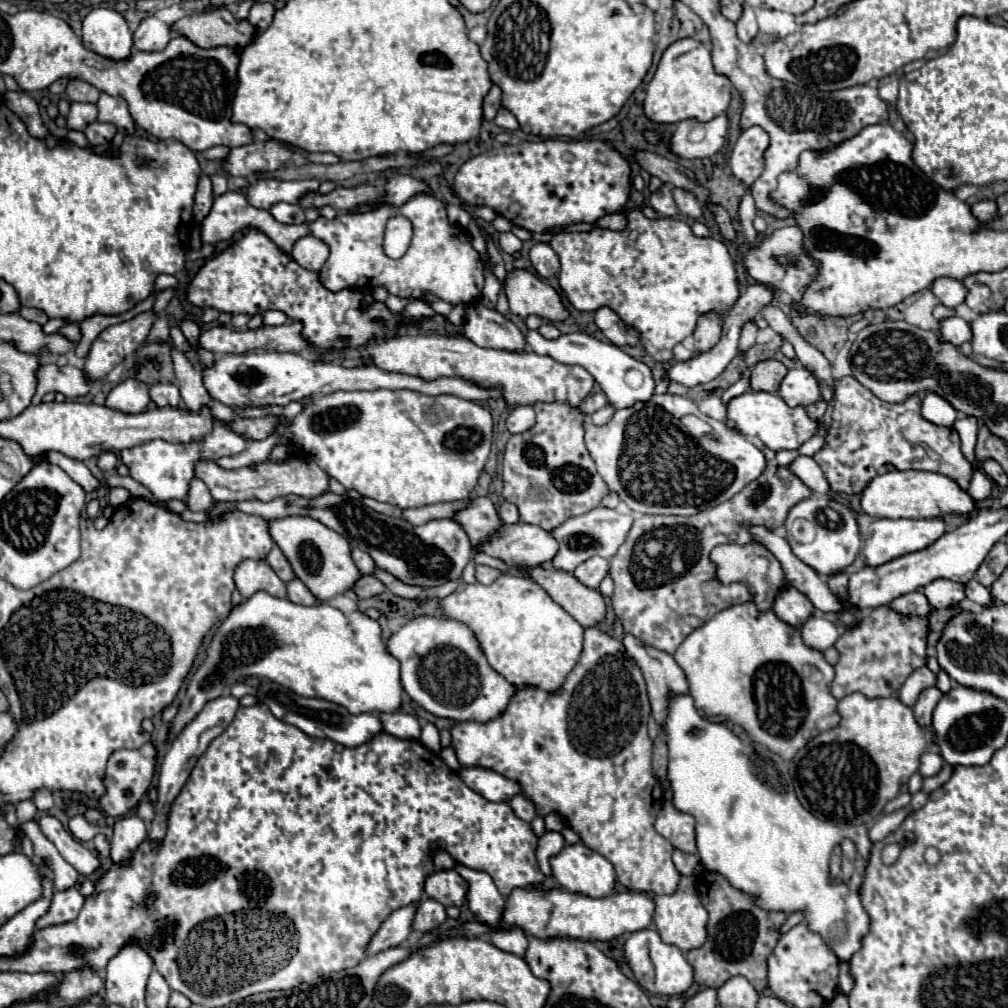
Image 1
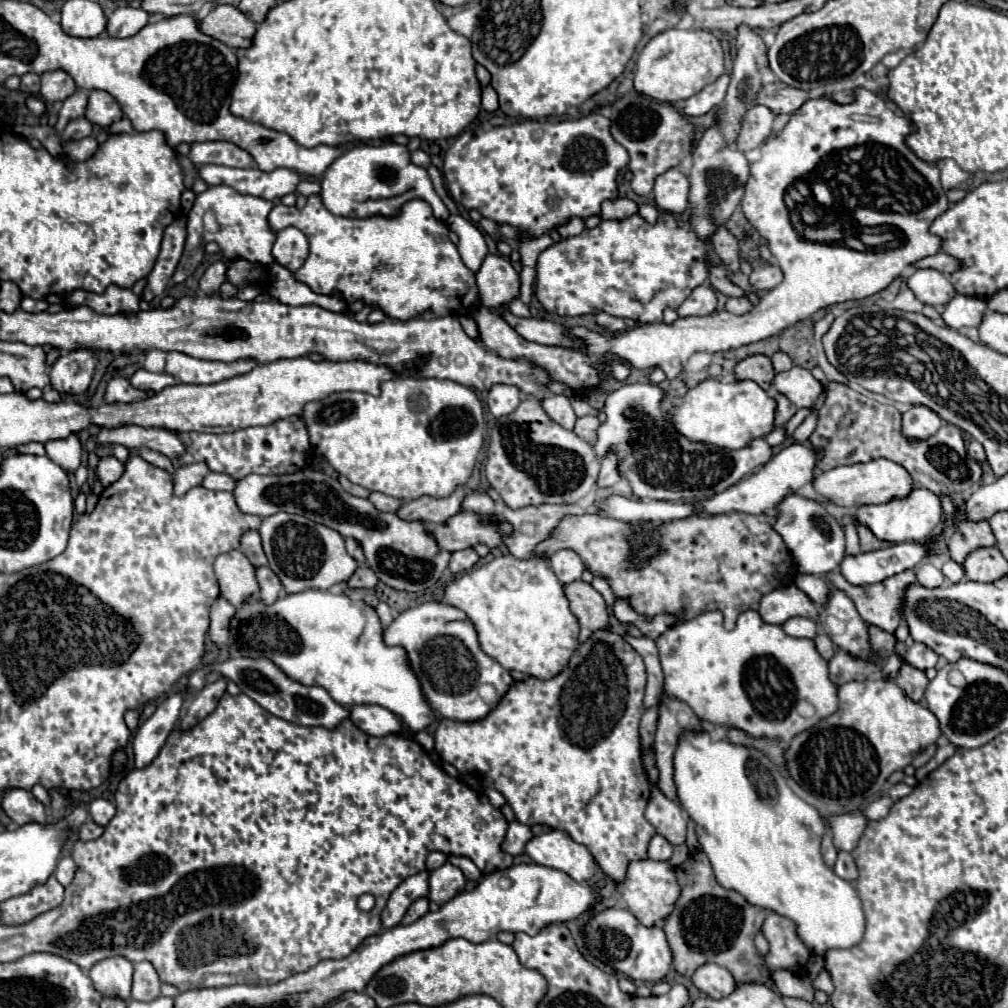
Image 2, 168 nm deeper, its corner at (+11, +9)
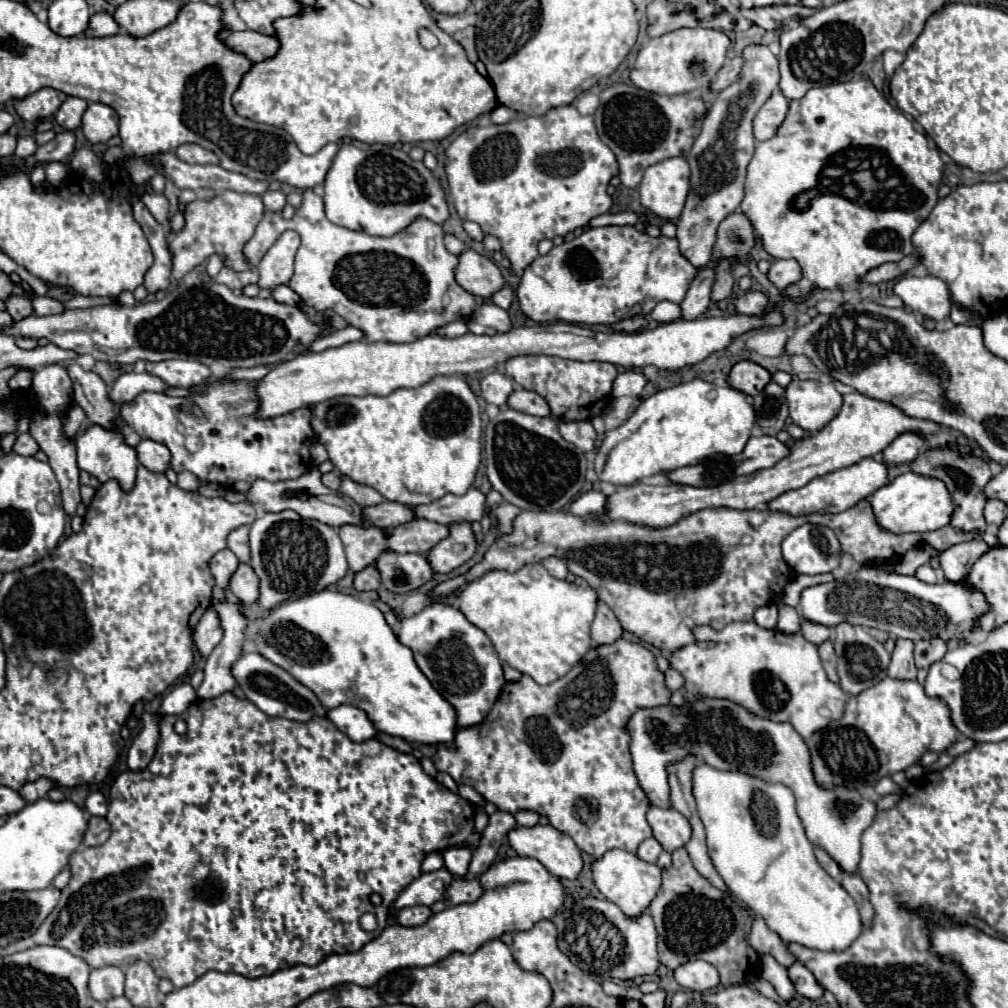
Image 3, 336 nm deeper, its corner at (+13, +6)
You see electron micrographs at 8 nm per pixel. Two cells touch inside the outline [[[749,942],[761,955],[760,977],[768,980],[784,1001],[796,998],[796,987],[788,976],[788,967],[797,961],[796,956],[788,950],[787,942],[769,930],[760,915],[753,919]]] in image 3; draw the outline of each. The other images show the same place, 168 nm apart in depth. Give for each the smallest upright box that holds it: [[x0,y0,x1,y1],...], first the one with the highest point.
[[749,915,797,967],[760,954,797,1001]]

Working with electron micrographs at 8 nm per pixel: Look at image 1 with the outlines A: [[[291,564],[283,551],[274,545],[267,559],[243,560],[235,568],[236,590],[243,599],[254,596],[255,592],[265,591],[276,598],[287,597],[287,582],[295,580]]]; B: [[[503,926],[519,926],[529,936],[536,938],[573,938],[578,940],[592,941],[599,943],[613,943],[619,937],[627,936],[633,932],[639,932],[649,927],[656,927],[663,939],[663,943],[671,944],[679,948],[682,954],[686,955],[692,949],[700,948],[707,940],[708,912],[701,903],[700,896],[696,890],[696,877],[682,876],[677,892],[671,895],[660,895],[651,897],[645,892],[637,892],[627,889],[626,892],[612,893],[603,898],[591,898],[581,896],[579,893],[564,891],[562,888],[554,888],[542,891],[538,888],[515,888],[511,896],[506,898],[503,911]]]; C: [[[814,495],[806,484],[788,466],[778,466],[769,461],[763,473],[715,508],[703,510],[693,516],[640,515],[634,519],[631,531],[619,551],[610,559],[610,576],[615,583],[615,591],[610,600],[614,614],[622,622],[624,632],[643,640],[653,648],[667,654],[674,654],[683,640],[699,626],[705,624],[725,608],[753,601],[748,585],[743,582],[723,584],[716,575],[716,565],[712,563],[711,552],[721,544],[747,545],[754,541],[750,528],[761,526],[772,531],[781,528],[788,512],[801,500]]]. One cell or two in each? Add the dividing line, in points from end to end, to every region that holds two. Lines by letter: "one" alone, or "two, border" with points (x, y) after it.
A: two, border (266, 559), (266, 562), (275, 574), (285, 583)
B: two, border (654, 897), (654, 911), (653, 925)
C: one

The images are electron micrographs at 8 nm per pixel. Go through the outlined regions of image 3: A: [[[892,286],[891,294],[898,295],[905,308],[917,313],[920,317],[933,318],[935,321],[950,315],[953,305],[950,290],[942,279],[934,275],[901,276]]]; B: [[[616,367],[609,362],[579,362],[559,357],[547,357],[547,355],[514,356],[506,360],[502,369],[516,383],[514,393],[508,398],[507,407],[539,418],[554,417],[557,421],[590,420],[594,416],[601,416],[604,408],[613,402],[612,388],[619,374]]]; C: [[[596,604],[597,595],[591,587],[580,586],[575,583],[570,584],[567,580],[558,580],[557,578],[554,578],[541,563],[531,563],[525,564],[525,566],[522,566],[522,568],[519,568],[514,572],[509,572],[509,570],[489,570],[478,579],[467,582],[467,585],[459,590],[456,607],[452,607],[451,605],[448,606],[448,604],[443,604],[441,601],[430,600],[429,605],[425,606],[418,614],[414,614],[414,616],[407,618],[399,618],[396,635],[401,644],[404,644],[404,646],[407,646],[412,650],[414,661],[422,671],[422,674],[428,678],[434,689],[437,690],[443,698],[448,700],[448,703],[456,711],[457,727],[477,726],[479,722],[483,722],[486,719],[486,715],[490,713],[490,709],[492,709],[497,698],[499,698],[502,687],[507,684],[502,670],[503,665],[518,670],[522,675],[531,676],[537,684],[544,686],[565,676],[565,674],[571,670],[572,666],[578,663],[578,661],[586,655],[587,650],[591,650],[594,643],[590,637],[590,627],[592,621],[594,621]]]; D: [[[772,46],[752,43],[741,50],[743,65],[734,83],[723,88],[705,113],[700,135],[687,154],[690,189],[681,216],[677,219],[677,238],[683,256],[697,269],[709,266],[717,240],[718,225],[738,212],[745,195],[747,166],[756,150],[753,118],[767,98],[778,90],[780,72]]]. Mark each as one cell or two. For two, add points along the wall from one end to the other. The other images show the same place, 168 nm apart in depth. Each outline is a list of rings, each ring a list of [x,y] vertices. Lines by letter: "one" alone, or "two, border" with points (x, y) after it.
A: one
B: two, border (516, 386), (518, 385), (539, 393), (549, 405), (553, 416)
C: two, border (456, 606), (467, 619), (485, 633), (491, 641), (502, 665)
D: one

